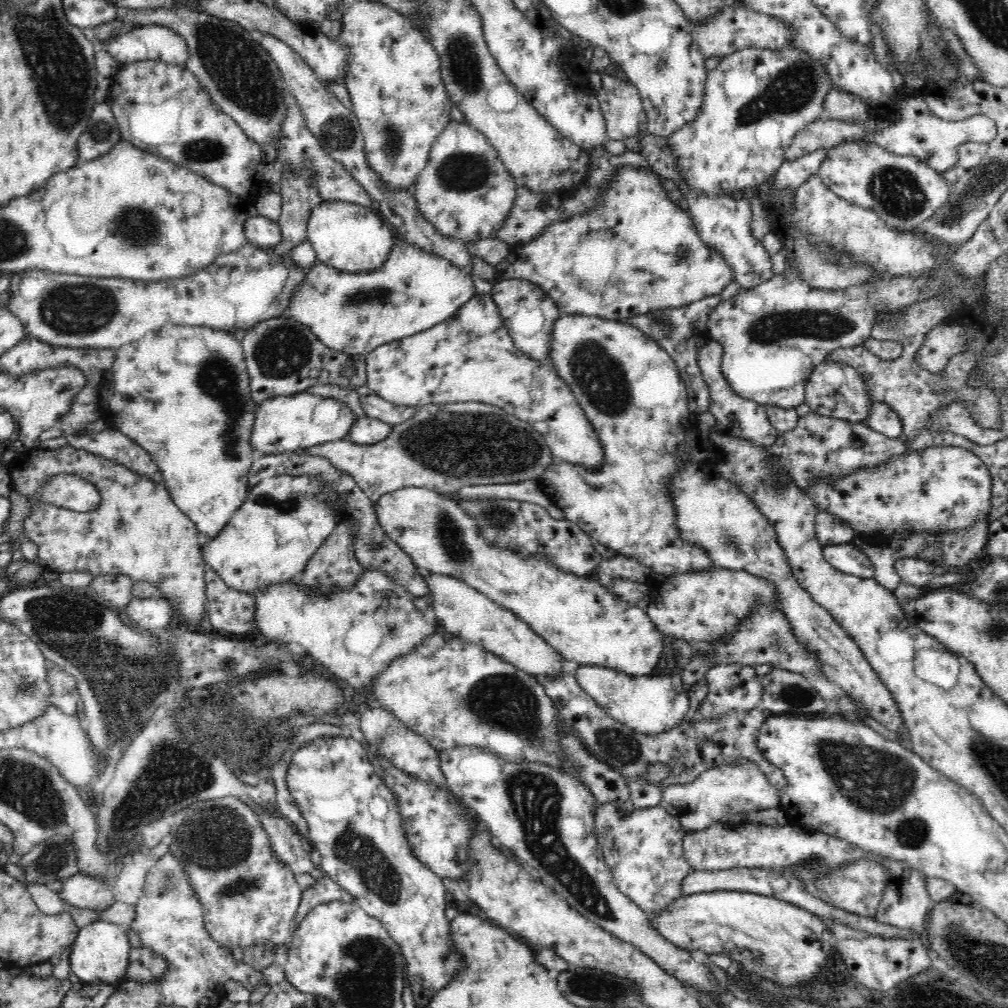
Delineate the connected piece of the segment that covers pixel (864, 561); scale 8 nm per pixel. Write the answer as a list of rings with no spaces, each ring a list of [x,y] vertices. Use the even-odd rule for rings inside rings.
[[[852,543],[823,546],[823,555],[826,562],[839,572],[860,579],[875,579],[874,564]]]

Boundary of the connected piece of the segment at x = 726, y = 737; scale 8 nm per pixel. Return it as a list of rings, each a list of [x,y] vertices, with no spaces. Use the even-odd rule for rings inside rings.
[[[728,663],[712,667],[705,678],[708,693],[699,704],[694,721],[682,719],[674,728],[655,734],[640,734],[634,729],[614,720],[578,684],[575,673],[562,671],[559,675],[539,677],[539,683],[552,699],[557,714],[566,727],[572,728],[584,747],[608,766],[616,769],[627,780],[630,798],[636,810],[658,806],[662,792],[672,785],[686,785],[693,782],[704,771],[722,764],[730,764],[738,758],[745,758],[755,764],[766,776],[769,784],[783,792],[787,779],[781,768],[774,766],[757,745],[757,736],[766,716],[762,713],[762,681],[754,667],[742,663]],[[663,762],[670,768],[669,777],[658,785],[650,785],[642,778],[647,767]]]

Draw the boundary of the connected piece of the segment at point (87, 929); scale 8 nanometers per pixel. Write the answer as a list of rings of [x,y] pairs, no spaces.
[[[102,920],[94,921],[78,931],[69,956],[70,972],[84,983],[112,985],[125,975],[131,948],[127,931],[124,931],[120,925]]]

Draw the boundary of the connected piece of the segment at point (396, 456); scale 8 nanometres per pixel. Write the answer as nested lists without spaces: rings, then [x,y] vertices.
[[[452,402],[426,404],[415,407],[415,410],[408,420],[393,424],[389,435],[376,444],[354,444],[350,440],[330,441],[298,452],[305,451],[310,456],[327,458],[334,468],[350,475],[374,504],[383,494],[408,487],[424,487],[453,497],[463,486],[517,483],[527,478],[540,481],[547,466],[553,463],[553,454],[544,435],[531,424],[497,406],[483,402]]]

